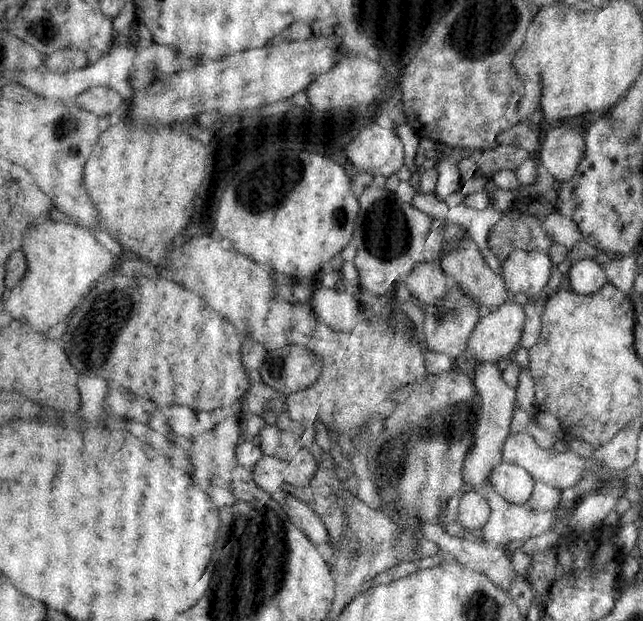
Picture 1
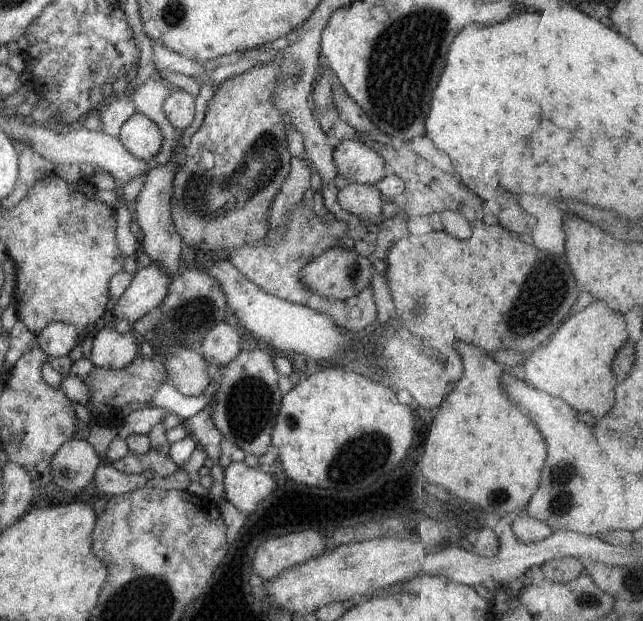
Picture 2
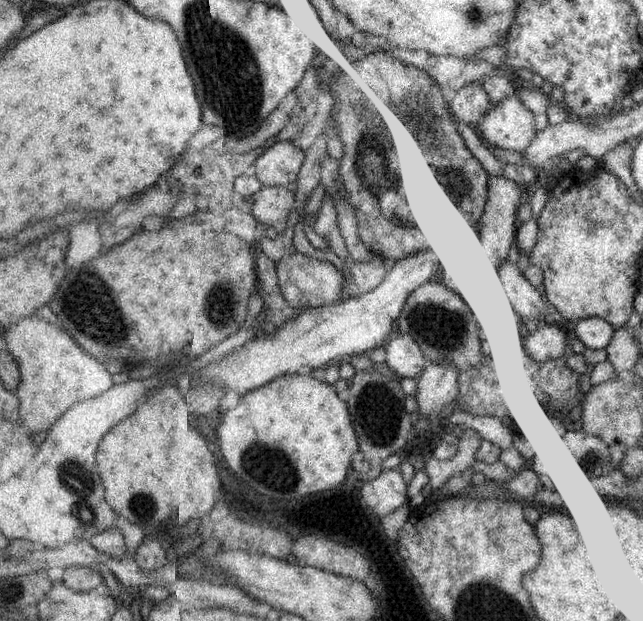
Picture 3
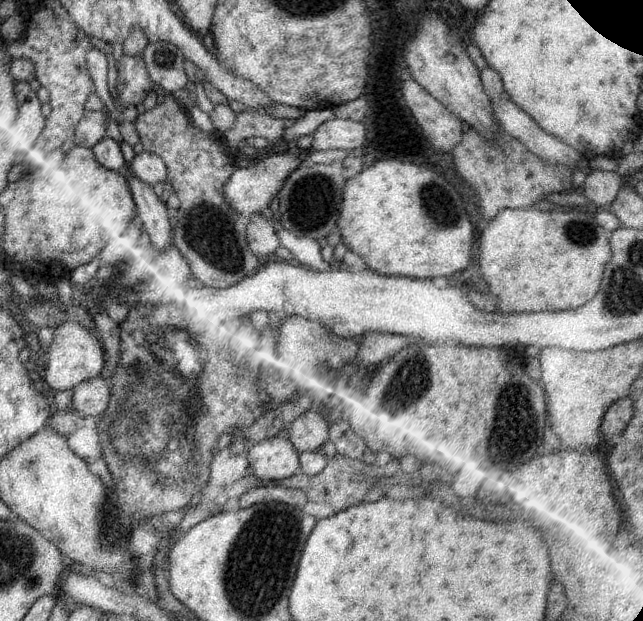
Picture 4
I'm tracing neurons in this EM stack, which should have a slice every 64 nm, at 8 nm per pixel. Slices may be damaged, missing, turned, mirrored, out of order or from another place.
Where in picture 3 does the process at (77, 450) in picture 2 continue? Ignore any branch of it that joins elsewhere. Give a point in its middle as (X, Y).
(585, 456)

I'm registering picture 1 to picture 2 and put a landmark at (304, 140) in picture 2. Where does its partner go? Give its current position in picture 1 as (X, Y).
(349, 484)

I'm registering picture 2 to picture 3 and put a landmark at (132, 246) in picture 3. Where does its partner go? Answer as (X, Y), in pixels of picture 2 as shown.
(503, 239)

